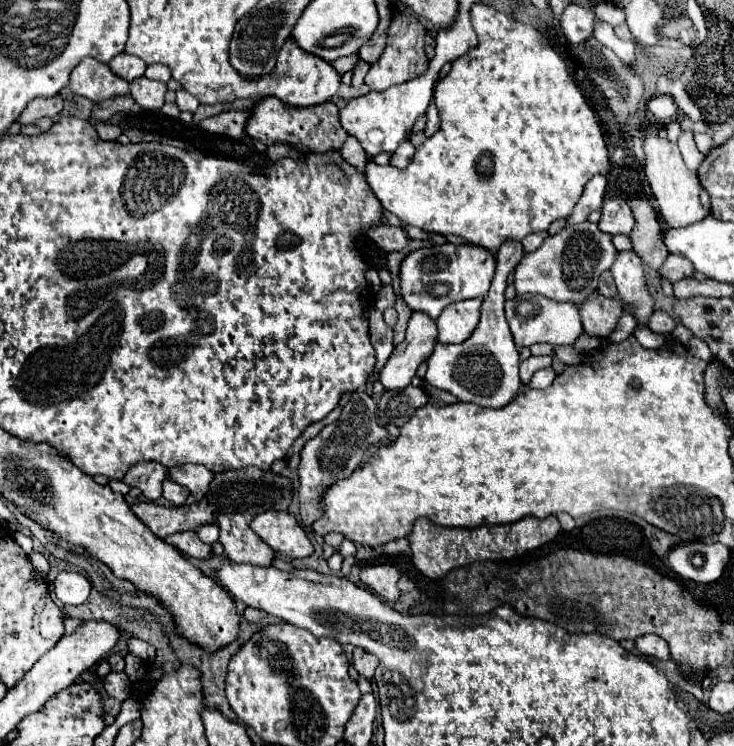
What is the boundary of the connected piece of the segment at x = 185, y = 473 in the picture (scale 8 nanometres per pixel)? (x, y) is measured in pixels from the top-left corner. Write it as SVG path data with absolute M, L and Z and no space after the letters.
M182 465L168 469L166 479L188 487L192 497L200 501L208 491L208 483L212 481L212 471L208 471L204 465Z

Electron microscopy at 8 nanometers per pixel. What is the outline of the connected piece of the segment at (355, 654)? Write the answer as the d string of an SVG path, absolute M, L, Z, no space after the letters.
M356 647L356 649L352 651L352 665L356 667L356 671L358 671L358 675L360 675L360 677L372 679L374 669L378 667L378 657L374 657L374 655L366 653L364 649Z

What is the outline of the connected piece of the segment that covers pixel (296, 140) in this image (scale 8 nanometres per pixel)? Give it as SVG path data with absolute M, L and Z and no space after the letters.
M266 97L264 101L256 103L252 109L252 117L246 123L246 133L252 139L262 141L264 145L292 145L298 151L328 151L328 149L340 149L348 137L344 127L340 125L338 107L328 101L322 105L314 105L308 109L298 109L284 105L276 97Z

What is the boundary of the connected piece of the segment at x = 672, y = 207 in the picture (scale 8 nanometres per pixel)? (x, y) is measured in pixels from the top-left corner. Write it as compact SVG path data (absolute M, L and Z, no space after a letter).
M646 135L642 149L644 149L644 155L646 155L644 157L644 171L646 171L646 177L648 177L650 187L654 191L654 197L660 205L660 213L662 213L664 221L670 227L686 227L690 223L704 219L706 213L704 213L700 199L698 199L702 185L698 181L698 175L690 173L690 169L684 165L676 143L668 141L666 137Z

